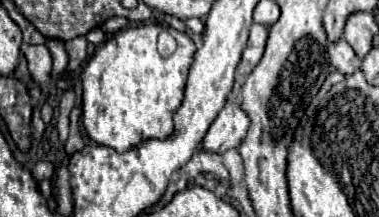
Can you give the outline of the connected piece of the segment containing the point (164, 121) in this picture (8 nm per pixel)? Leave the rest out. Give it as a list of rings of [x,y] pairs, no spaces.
[[[140,24],[107,38],[81,72],[83,82],[83,126],[97,144],[125,152],[149,138],[167,138],[173,132],[173,114],[179,110],[195,44],[189,34],[167,28],[177,40],[177,50],[163,58],[157,52],[159,24]]]

